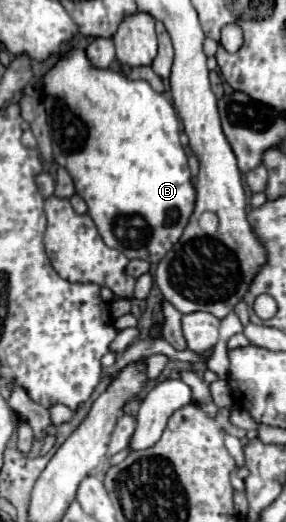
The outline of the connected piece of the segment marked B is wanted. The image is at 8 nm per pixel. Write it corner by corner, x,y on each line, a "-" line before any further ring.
70,49
66,51
62,57
58,57
58,61
48,69
48,73
42,77
42,103
46,107
46,115
48,115
48,127
50,127
50,137
52,137
52,149
54,149
54,161
64,167
70,177
74,179
74,187
76,193
86,201
88,205
88,215
94,219
100,237
104,239
104,243
108,247
114,249
124,249
122,253
128,259
144,259
148,263
158,263
162,257
166,257
166,253
174,247
174,243
180,239
188,217
192,215
194,209
194,199
196,199
196,191
194,191
194,183
190,181
190,169
188,169
188,159
186,153
180,145
180,121
178,115
174,111
174,107
164,99
164,95
156,93
146,81
134,81
128,79
124,73
114,71
114,69
100,69
94,67
88,59
88,55
84,53
84,49

